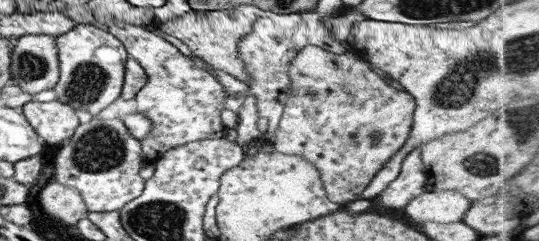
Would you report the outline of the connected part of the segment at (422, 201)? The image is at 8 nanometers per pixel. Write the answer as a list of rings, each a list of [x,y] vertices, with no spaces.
[[[424,190],[409,200],[403,210],[404,216],[408,218],[406,221],[412,220],[415,224],[424,221],[451,223],[461,220],[470,202],[460,191]]]

